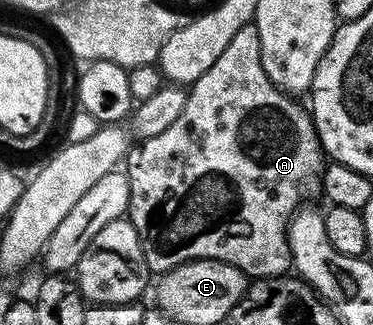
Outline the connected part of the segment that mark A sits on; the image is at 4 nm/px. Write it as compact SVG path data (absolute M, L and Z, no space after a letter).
M252 23L241 27L241 31L237 31L237 35L233 35L233 40L225 47L225 51L221 51L221 56L213 62L213 67L209 67L209 71L205 71L205 75L201 75L201 79L197 79L187 89L187 102L185 107L181 111L181 116L178 117L167 130L162 131L159 135L155 135L147 140L140 140L138 144L134 146L128 152L125 158L125 172L127 175L127 182L129 183L129 203L127 204L126 216L133 223L133 227L137 231L139 236L139 242L143 248L143 254L147 260L147 266L151 269L152 274L162 275L167 272L168 269L177 267L178 265L184 265L186 261L224 261L229 263L233 267L237 267L242 273L246 273L248 278L251 279L266 279L268 277L282 277L292 268L291 252L289 251L289 243L287 242L287 227L291 223L291 218L299 212L303 201L306 197L320 196L323 188L323 170L325 168L325 154L323 151L323 144L319 142L319 136L315 130L315 122L311 119L311 114L306 108L303 109L298 105L296 98L290 93L284 93L283 90L278 89L276 85L269 79L269 75L265 75L265 67L261 67L261 39L257 35L257 27Z

